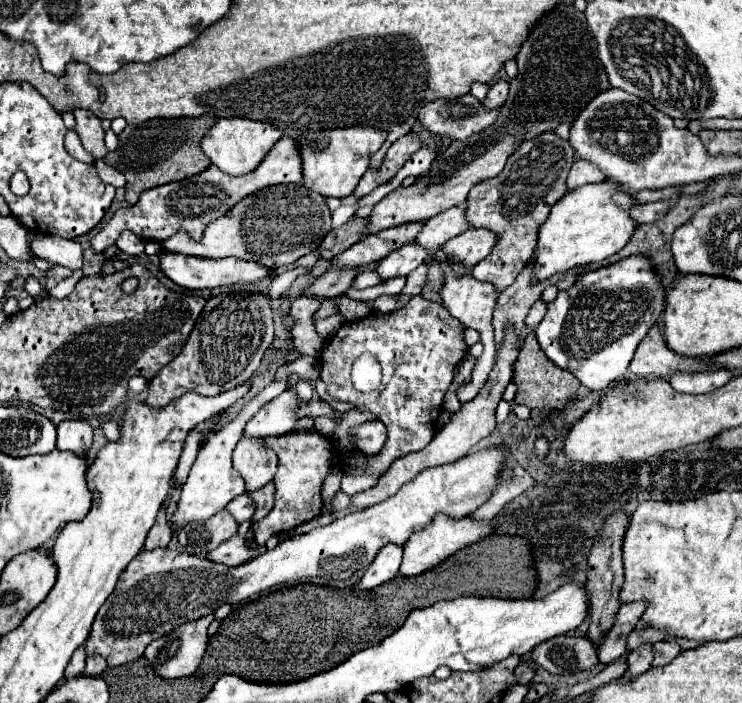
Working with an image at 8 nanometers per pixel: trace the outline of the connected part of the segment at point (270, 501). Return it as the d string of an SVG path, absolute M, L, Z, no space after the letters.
M268 482L266 486L250 492L250 498L256 502L256 514L252 520L262 520L274 506L274 482Z

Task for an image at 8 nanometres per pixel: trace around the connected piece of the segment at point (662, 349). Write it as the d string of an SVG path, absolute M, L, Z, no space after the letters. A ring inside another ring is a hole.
M654 326L642 346L638 346L638 352L634 354L634 360L630 362L630 370L636 376L648 378L648 376L668 376L670 372L679 370L680 372L702 372L719 370L719 365L713 365L704 360L698 361L696 358L684 358L672 352L662 334L660 328Z

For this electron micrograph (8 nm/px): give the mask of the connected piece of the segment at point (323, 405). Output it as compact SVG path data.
M318 398L316 400L311 400L311 404L303 405L302 408L298 409L298 417L310 417L315 419L319 415L336 414L337 411L334 410L326 401Z

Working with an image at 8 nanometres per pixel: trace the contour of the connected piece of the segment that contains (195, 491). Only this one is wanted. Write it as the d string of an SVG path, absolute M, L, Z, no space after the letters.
M288 376L280 378L280 380L274 380L272 384L268 384L264 390L260 390L256 396L252 396L244 406L242 410L238 412L238 416L228 422L226 426L222 426L218 432L214 432L198 450L198 458L190 470L190 476L186 480L186 484L182 486L182 498L176 506L176 514L174 514L174 526L176 528L182 528L186 522L190 520L206 520L210 516L214 516L216 512L220 512L230 500L234 500L236 496L240 494L246 494L246 482L242 476L238 476L238 470L234 470L232 466L232 452L234 452L234 446L238 442L238 438L242 436L244 432L244 426L246 422L266 404L270 402L274 396L278 396L278 392L282 392L286 388L286 380Z

